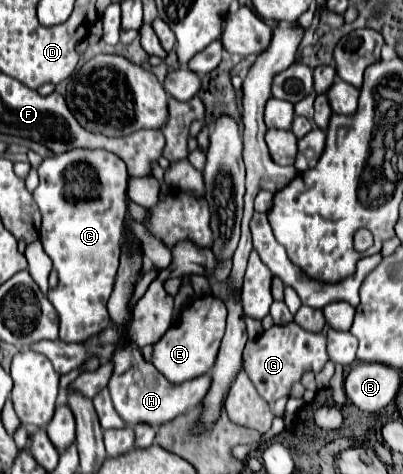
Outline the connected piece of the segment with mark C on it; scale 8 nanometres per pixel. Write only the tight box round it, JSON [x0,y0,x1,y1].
[34,148,126,342]

